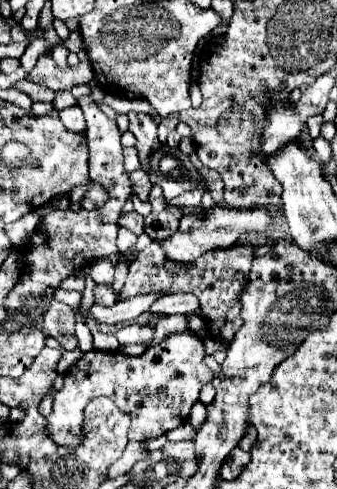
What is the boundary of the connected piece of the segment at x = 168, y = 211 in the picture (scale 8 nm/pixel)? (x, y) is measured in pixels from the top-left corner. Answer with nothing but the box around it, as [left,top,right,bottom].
[145,187,183,239]

